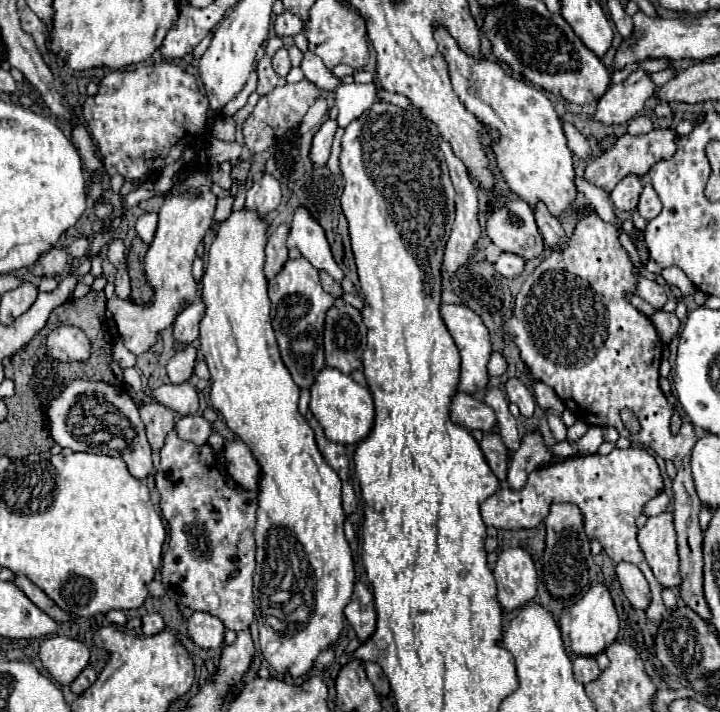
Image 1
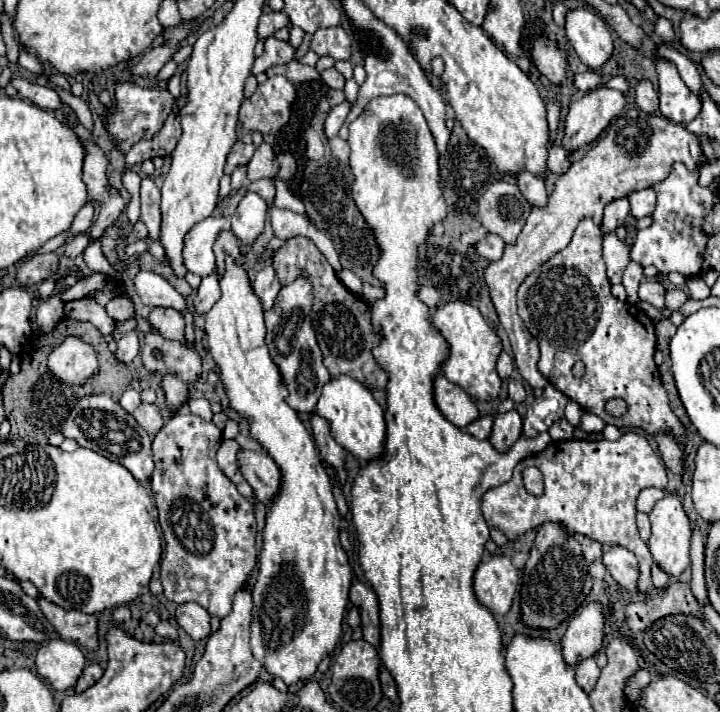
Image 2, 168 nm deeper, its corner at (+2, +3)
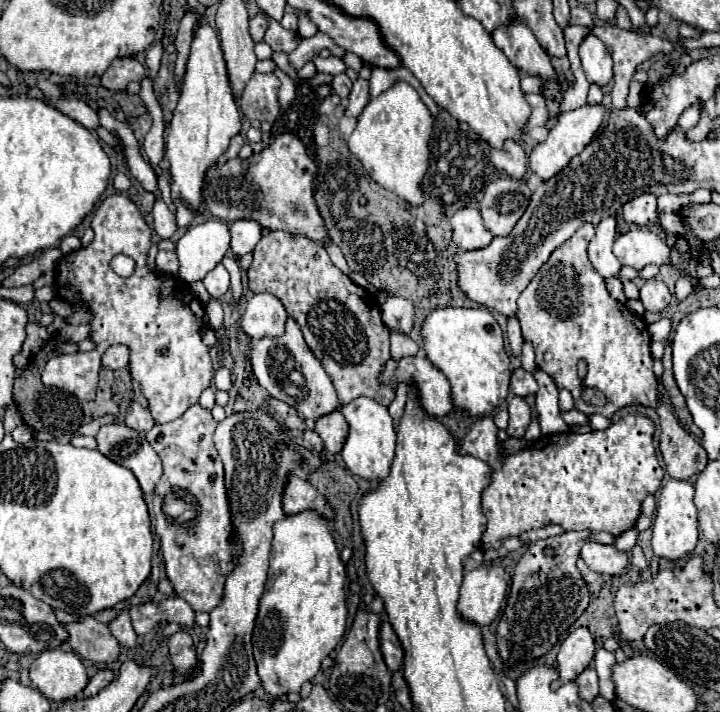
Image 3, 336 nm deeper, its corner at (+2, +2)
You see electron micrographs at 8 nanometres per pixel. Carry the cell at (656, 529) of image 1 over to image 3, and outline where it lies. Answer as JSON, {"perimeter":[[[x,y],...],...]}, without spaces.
{"perimeter":[[[670,478],[660,490],[656,520],[652,526],[654,554],[668,560],[682,560],[684,556],[694,552],[696,542],[698,542],[698,510],[694,504],[694,486],[688,480]]]}

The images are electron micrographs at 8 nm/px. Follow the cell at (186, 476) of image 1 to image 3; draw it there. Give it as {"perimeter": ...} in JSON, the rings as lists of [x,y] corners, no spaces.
{"perimeter":[[[194,404],[180,418],[154,424],[146,432],[146,440],[164,466],[164,474],[154,490],[154,514],[166,574],[176,594],[196,612],[212,612],[220,604],[226,574],[234,568],[240,554],[240,546],[230,542],[232,516],[224,488],[224,468],[212,442],[216,424],[210,410]]]}

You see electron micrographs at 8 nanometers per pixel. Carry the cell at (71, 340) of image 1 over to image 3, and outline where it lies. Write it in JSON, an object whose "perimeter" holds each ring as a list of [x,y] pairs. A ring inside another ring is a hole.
{"perimeter":[[[126,192],[108,196],[96,208],[92,230],[96,236],[88,246],[58,260],[54,288],[56,298],[66,304],[87,304],[92,314],[89,324],[93,329],[90,339],[95,344],[94,350],[48,360],[42,372],[42,382],[70,392],[78,400],[94,400],[102,354],[113,344],[126,344],[130,348],[130,378],[140,384],[140,392],[150,404],[152,418],[160,424],[176,420],[198,402],[214,376],[214,364],[210,358],[212,348],[202,342],[204,306],[194,296],[188,282],[180,280],[178,286],[176,276],[148,268],[146,260],[152,244],[152,228]],[[116,254],[134,258],[136,270],[130,278],[116,276],[110,268],[110,260]]]}

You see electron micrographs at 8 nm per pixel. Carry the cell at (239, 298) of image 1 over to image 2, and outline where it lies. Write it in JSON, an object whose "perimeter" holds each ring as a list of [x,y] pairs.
{"perimeter":[[[232,257],[226,259],[224,275],[218,279],[222,295],[214,303],[214,307],[206,313],[206,341],[208,353],[216,361],[220,369],[220,381],[228,395],[228,405],[238,415],[250,419],[250,437],[258,441],[268,455],[276,461],[282,483],[266,511],[266,527],[262,531],[262,549],[258,571],[252,585],[252,653],[266,667],[266,671],[274,677],[280,677],[286,685],[294,685],[300,679],[310,679],[316,673],[318,663],[334,651],[340,631],[344,609],[348,605],[348,591],[352,585],[352,569],[348,563],[348,555],[340,545],[338,529],[340,515],[336,509],[332,479],[326,473],[322,459],[314,447],[312,435],[300,421],[298,413],[286,403],[288,389],[282,381],[282,373],[270,357],[268,345],[264,341],[264,309],[258,295],[252,289],[252,281],[242,263]]]}

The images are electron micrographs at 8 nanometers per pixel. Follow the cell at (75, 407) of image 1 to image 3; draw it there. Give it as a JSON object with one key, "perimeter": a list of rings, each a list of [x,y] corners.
{"perimeter":[[[106,424],[96,434],[98,450],[120,466],[130,468],[144,494],[152,494],[156,482],[162,476],[162,464],[142,432],[128,428],[126,424]]]}

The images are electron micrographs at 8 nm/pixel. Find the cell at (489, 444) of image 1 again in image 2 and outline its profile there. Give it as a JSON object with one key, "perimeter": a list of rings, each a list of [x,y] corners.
{"perimeter":[[[512,409],[494,419],[488,441],[498,453],[506,453],[518,441],[520,435],[522,435],[522,417],[518,415],[518,411]]]}

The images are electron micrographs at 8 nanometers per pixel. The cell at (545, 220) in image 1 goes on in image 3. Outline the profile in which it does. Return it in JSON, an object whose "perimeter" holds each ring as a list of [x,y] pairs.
{"perimeter":[[[506,140],[502,148],[492,148],[490,160],[496,168],[506,170],[512,178],[522,178],[528,168],[524,148],[514,140]]]}

